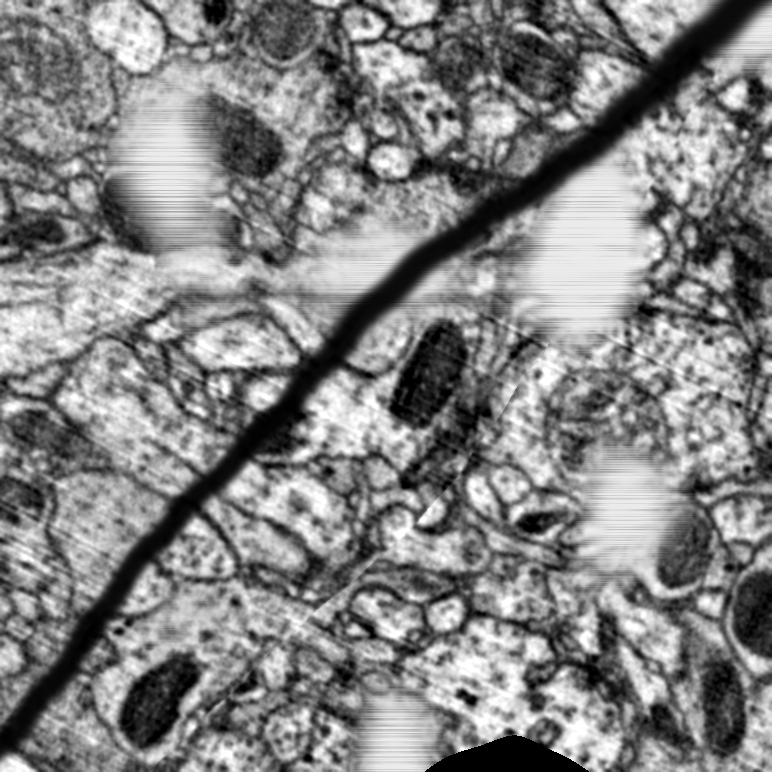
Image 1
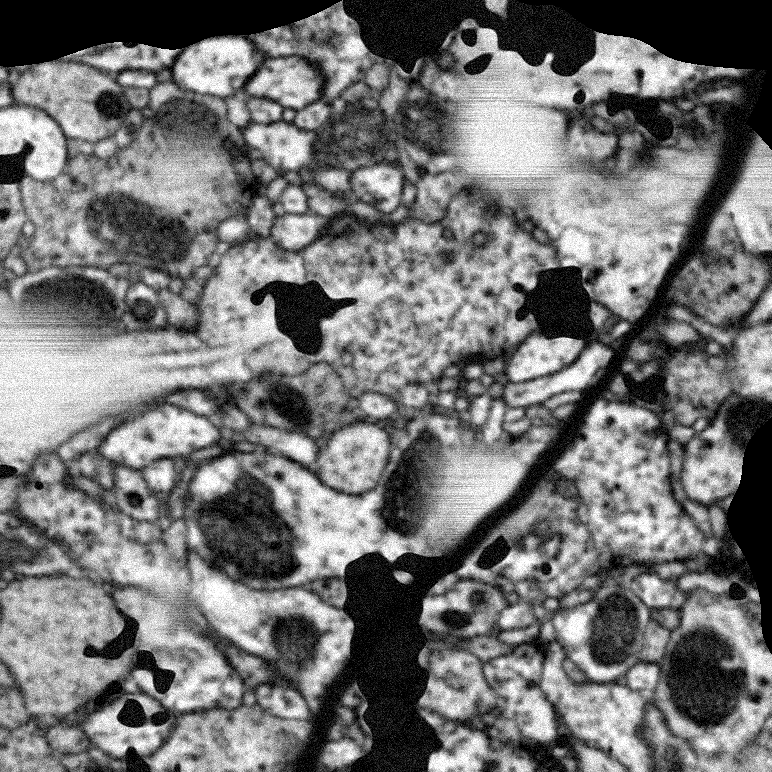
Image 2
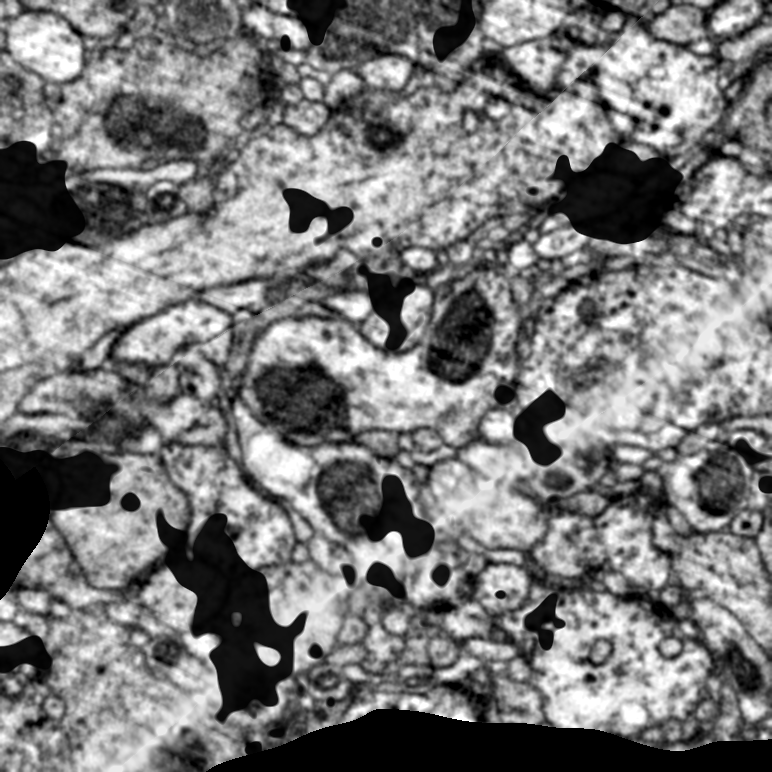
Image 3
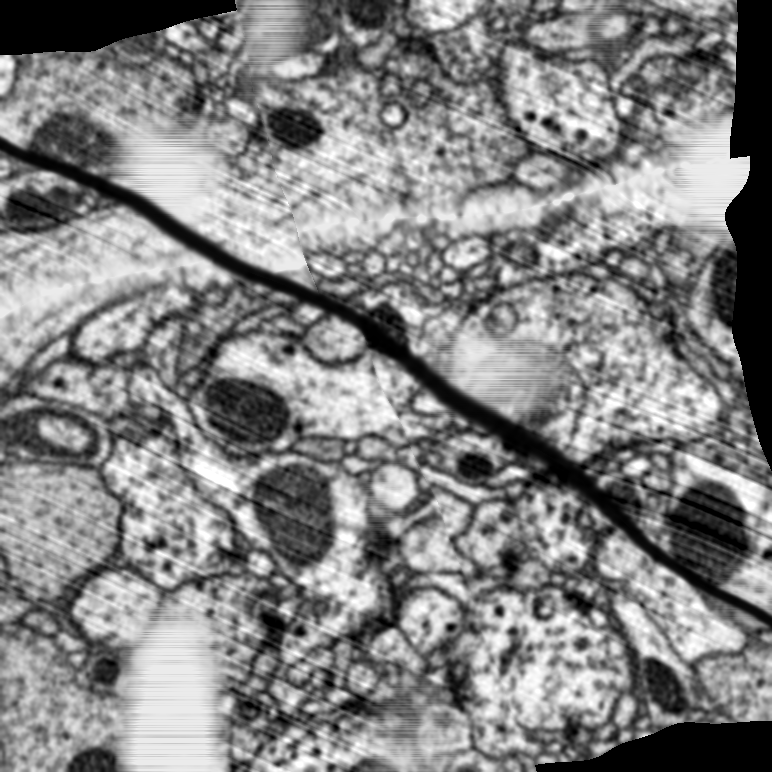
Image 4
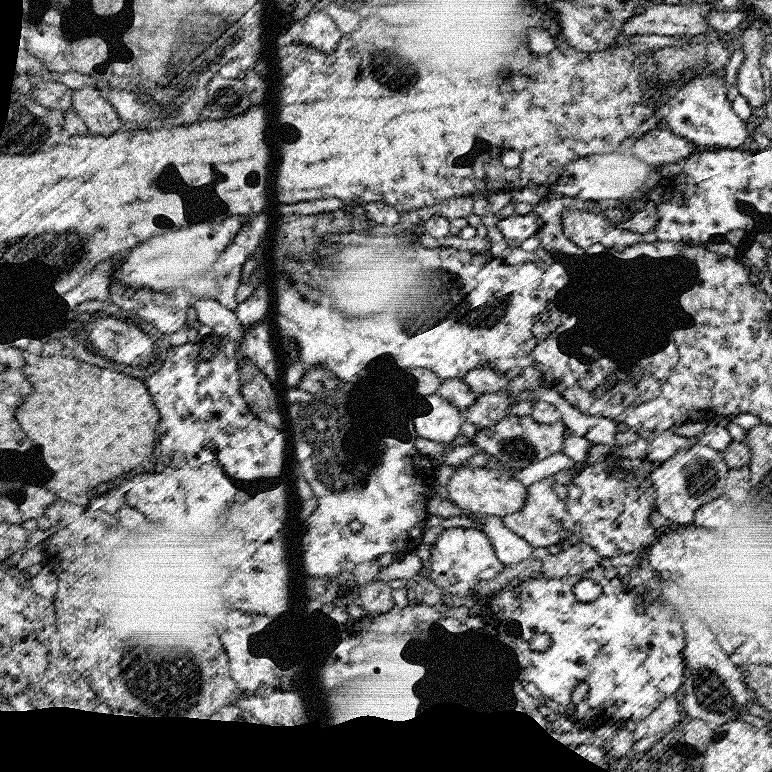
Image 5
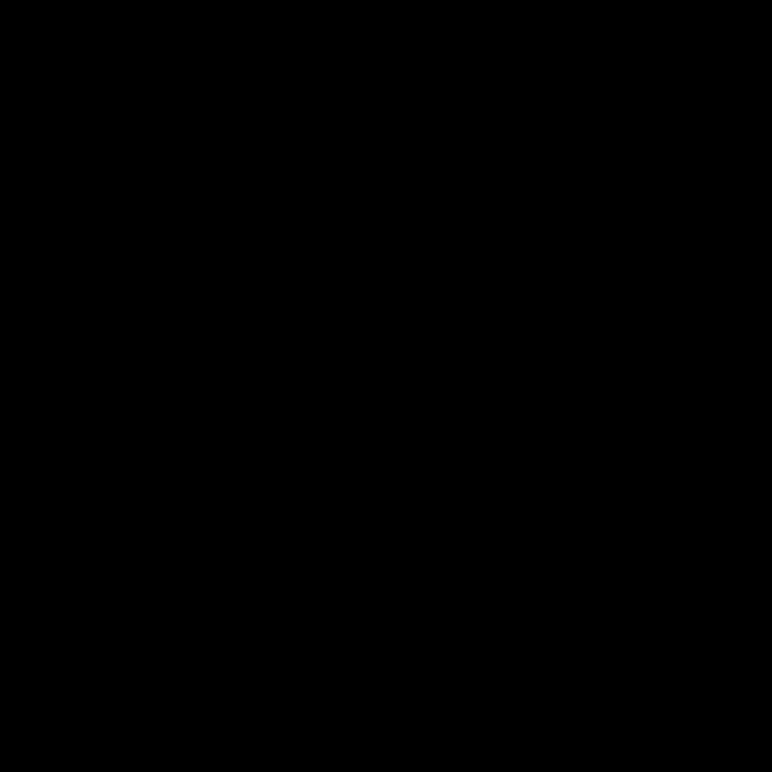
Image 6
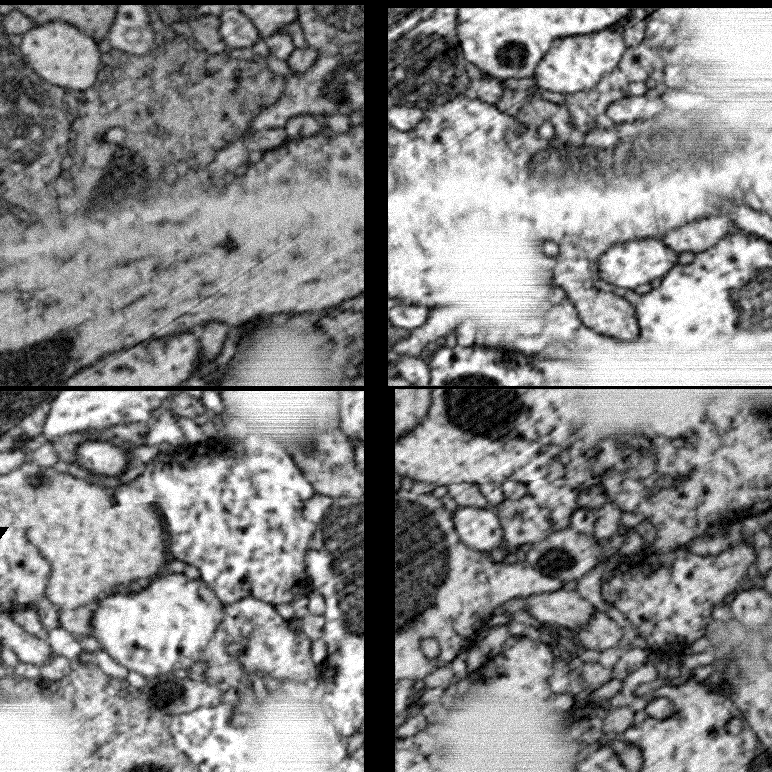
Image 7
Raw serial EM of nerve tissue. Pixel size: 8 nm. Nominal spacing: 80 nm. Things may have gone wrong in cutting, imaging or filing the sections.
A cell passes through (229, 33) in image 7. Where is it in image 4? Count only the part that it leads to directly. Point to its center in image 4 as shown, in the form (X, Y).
(176, 31)

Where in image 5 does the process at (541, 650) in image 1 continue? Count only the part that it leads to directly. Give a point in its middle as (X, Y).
(631, 654)

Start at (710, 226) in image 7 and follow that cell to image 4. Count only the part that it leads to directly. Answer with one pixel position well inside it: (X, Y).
(538, 170)

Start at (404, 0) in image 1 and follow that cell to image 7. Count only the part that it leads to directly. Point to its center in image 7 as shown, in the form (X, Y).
(270, 14)

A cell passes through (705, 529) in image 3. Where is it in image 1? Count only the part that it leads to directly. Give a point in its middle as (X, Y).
(670, 559)

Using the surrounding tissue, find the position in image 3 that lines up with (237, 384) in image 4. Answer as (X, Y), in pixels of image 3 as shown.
(293, 374)

